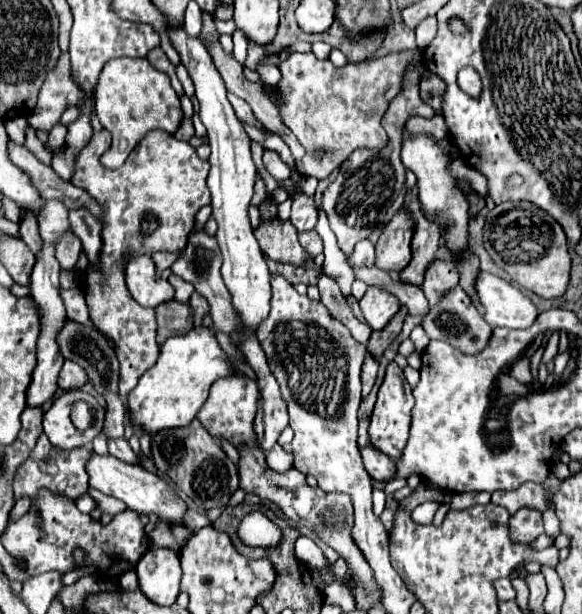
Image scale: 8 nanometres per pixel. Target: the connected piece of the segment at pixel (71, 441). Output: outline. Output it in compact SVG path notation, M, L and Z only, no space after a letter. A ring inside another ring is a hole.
M69 390L69 392L57 396L53 406L49 408L49 412L43 416L43 430L49 436L51 444L55 444L57 448L63 448L63 450L73 450L73 448L89 444L101 432L101 428L103 428L101 414L103 414L101 406L93 396L89 396L87 392L81 392L81 390ZM77 400L85 400L91 408L97 410L95 424L85 432L77 430L71 422L71 406Z

